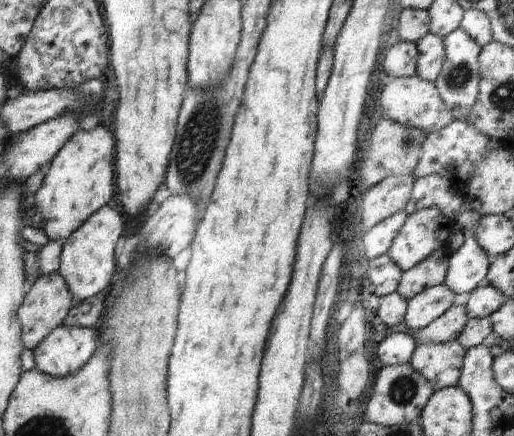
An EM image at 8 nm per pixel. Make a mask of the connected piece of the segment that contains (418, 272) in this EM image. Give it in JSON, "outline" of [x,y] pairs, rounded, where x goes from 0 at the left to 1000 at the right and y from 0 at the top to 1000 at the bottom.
{"outline":[[[854,571],[823,601],[790,619],[772,670],[796,690],[829,661],[864,651],[877,585],[874,571]]]}

